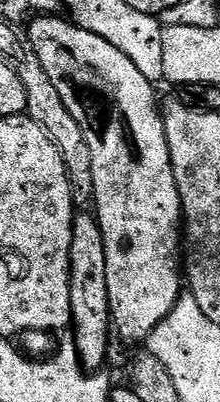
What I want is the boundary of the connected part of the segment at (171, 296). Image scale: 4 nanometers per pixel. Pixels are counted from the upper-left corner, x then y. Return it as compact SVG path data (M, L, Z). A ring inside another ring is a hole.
M65 16L35 17L29 25L28 40L32 51L36 51L44 75L52 79L72 119L80 123L88 151L92 151L92 205L104 235L104 251L108 255L108 303L113 332L117 336L119 333L126 341L145 342L150 332L169 316L184 292L184 273L180 268L182 200L172 171L160 100L154 94L155 82L144 79L144 75L136 71L136 63L132 63L124 51L116 51L108 39L84 31Z

